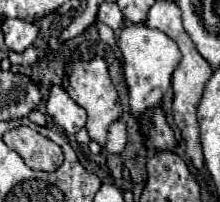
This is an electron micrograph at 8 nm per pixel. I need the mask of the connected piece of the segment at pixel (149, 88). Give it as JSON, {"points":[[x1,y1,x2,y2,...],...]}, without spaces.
{"points":[[125,23,117,41,123,53,123,77,129,85,131,115,139,117,143,111,161,103,163,93,171,87,171,75,179,63,179,47,171,37,145,23]]}

